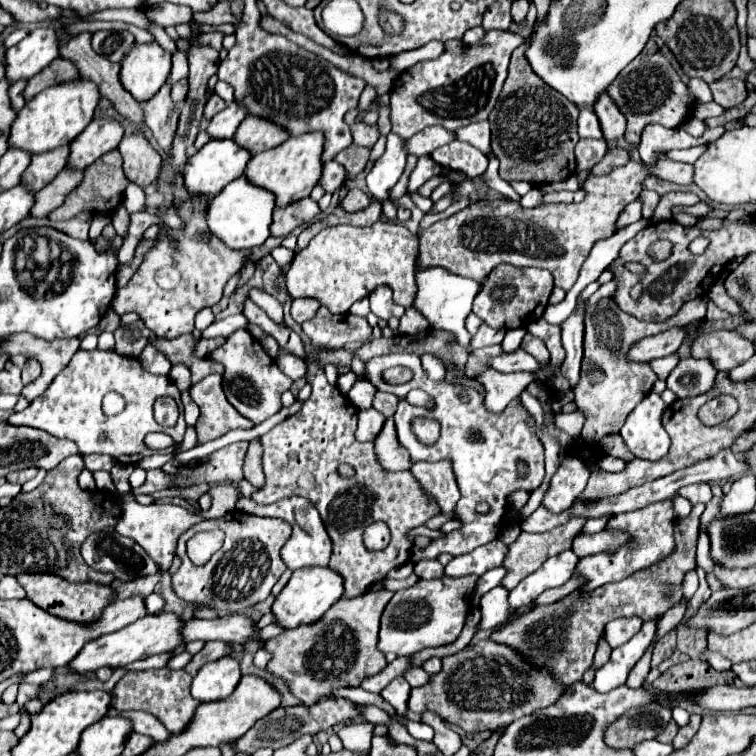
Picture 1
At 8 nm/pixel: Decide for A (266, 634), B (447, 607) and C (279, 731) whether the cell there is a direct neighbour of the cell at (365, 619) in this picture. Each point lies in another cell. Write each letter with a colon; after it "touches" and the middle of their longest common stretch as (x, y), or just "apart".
A: touches (275, 636)
B: touches (379, 626)
C: touches (308, 706)

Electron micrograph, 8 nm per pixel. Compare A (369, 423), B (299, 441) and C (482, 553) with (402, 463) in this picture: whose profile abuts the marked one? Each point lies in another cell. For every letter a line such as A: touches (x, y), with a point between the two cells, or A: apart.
A: touches (380, 429)
B: touches (383, 466)
C: apart

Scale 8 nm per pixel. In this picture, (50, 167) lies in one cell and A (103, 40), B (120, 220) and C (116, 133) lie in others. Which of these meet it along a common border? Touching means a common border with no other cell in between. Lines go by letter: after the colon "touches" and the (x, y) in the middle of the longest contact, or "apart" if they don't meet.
A: apart
B: apart
C: touches (69, 155)

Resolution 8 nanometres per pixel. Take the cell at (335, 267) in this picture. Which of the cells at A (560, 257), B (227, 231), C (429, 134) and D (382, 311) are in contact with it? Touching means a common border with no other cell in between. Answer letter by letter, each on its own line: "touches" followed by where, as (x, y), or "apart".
A: touches (418, 250)
B: apart
C: apart
D: touches (392, 297)

